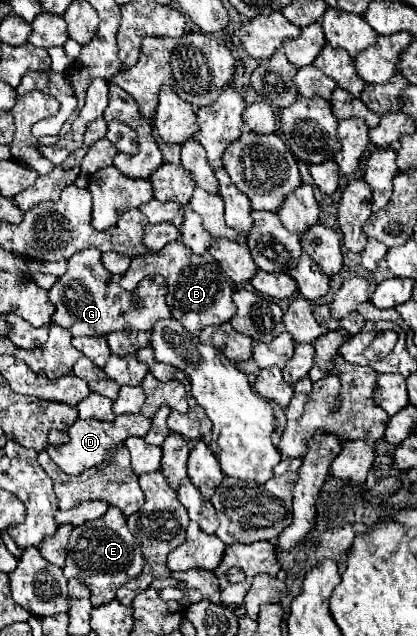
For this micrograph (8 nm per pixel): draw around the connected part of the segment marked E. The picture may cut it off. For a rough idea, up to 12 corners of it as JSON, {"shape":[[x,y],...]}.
{"shape":[[119,508],[73,528],[65,578],[97,608],[143,568]]}

